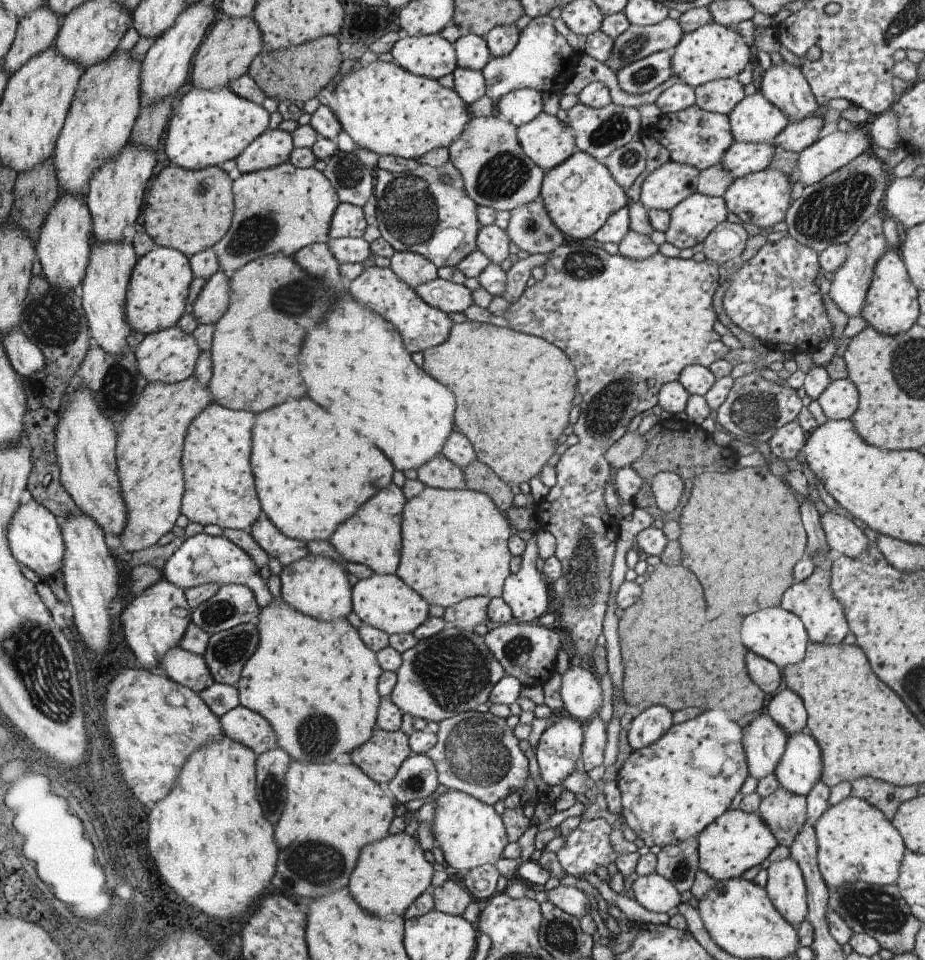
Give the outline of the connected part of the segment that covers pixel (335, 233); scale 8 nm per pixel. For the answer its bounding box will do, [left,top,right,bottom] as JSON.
[329,203,367,238]

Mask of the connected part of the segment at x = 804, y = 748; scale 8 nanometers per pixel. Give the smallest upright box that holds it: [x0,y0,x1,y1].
[774,728,823,795]

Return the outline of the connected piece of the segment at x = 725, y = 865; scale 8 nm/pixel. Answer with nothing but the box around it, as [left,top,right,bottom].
[699,809,779,881]

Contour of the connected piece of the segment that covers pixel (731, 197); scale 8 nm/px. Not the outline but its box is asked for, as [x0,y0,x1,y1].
[723,167,792,228]

